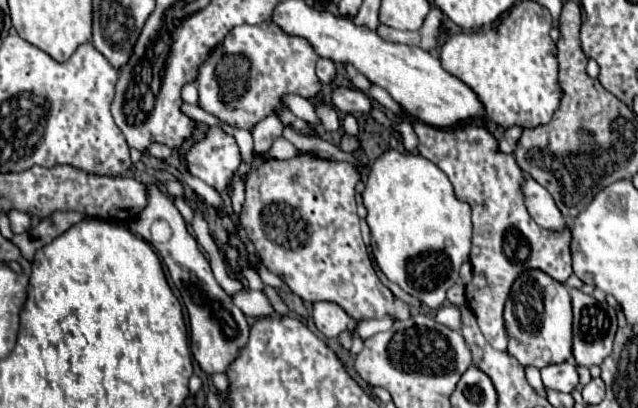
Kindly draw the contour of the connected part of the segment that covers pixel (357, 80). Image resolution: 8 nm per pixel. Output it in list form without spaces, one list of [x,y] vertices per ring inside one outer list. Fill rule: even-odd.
[[[345,65],[347,67],[347,75],[349,75],[349,79],[351,79],[351,83],[359,89],[359,91],[369,91],[369,87],[373,85],[369,79],[365,79],[365,75],[361,75],[353,65]]]

